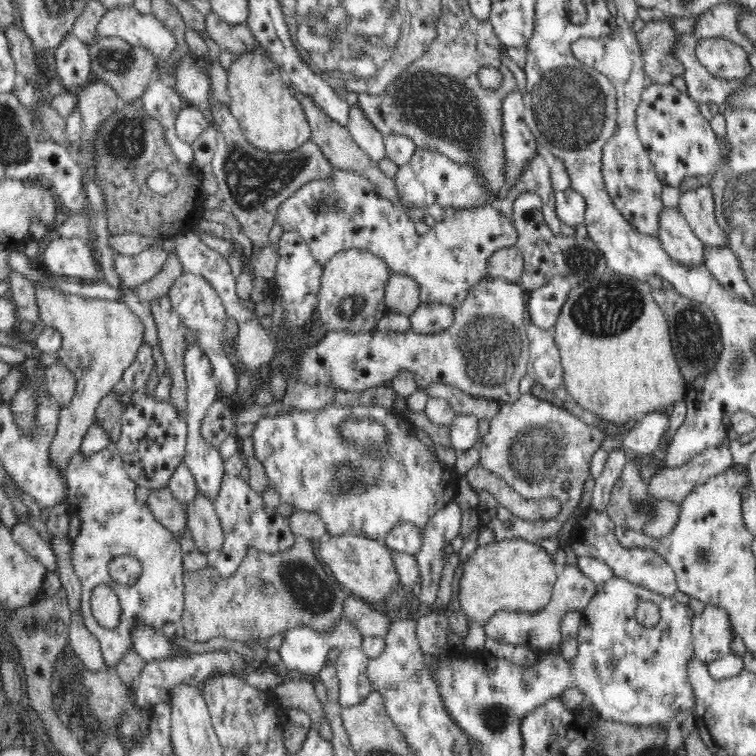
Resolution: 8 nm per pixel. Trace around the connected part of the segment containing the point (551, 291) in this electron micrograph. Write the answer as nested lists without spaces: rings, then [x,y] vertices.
[[[557,275],[550,278],[546,286],[529,292],[528,314],[532,323],[540,329],[553,332],[572,285],[571,280]]]

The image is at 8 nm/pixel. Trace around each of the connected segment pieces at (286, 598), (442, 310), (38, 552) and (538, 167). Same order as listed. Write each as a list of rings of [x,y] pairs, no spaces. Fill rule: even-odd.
[[[302,536],[282,551],[264,552],[250,547],[238,570],[228,578],[222,578],[213,565],[186,572],[183,578],[184,608],[180,620],[184,626],[185,638],[205,643],[212,638],[224,637],[247,644],[266,645],[274,634],[284,634],[298,625],[310,626],[318,633],[329,633],[344,615],[343,602],[347,591],[326,572],[324,564],[316,560],[314,549],[312,541]]]
[[[420,304],[415,312],[410,314],[411,330],[416,334],[436,334],[445,331],[453,322],[455,309],[444,305]]]
[[[18,523],[10,529],[10,533],[12,533],[14,541],[24,548],[28,554],[37,558],[38,562],[42,562],[51,573],[57,573],[58,563],[56,563],[56,555],[54,555],[50,545],[40,537],[40,534],[34,527],[25,527],[24,524]]]
[[[536,152],[535,158],[522,172],[521,178],[517,181],[512,190],[504,194],[504,198],[498,200],[498,210],[506,214],[508,218],[513,215],[513,203],[523,193],[535,193],[540,196],[543,203],[543,214],[549,230],[555,234],[569,234],[578,232],[577,229],[569,229],[556,215],[555,191],[551,184],[551,175],[548,164],[544,158]]]

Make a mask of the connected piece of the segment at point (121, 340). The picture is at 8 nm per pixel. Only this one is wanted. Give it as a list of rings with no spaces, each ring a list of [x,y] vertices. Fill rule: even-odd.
[[[50,283],[33,285],[40,323],[45,328],[55,328],[62,337],[60,350],[55,357],[64,362],[76,380],[73,399],[59,412],[58,428],[49,449],[48,463],[60,469],[65,476],[69,460],[80,450],[88,428],[94,423],[94,414],[100,400],[113,388],[120,387],[122,375],[136,358],[144,342],[144,325],[122,302],[68,295]]]

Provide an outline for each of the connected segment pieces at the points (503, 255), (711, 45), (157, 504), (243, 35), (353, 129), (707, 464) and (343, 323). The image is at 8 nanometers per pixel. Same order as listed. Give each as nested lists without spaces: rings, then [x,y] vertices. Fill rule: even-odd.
[[[515,247],[498,250],[487,262],[487,276],[494,279],[502,277],[509,283],[518,284],[523,266],[522,254]]]
[[[702,39],[695,55],[712,75],[729,81],[747,80],[752,70],[746,51],[730,39]]]
[[[167,486],[162,489],[152,489],[147,505],[156,520],[174,533],[179,540],[187,528],[187,506],[180,503]]]
[[[212,12],[205,16],[205,30],[209,38],[235,56],[246,54],[248,50],[254,50],[260,45],[250,32],[247,23],[231,25]]]
[[[358,103],[349,108],[349,122],[346,127],[356,144],[374,164],[378,165],[378,162],[385,158],[385,135],[374,127],[374,123],[364,115]]]
[[[719,446],[704,450],[684,466],[670,468],[665,465],[664,469],[649,478],[648,493],[652,499],[670,499],[681,503],[695,486],[724,472],[732,464],[729,448]]]
[[[361,249],[342,251],[330,258],[320,276],[316,310],[325,330],[365,333],[378,329],[382,318],[388,314],[384,288],[391,273],[380,257]]]

